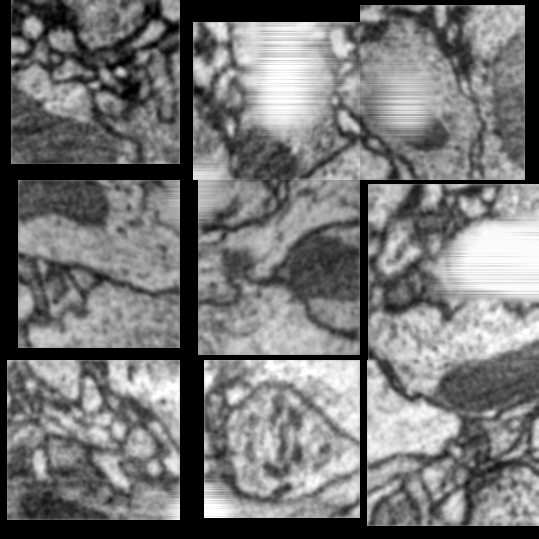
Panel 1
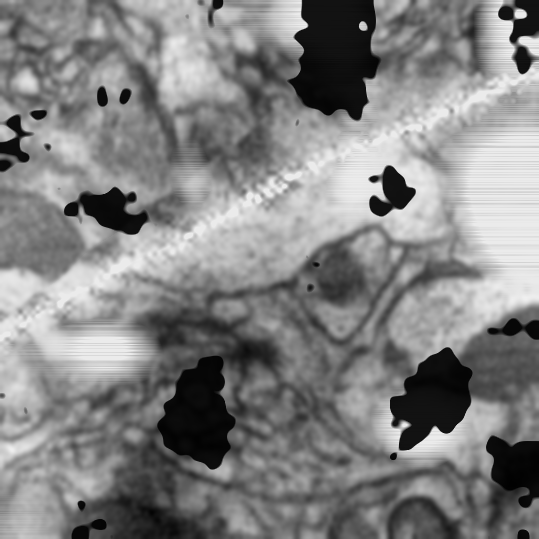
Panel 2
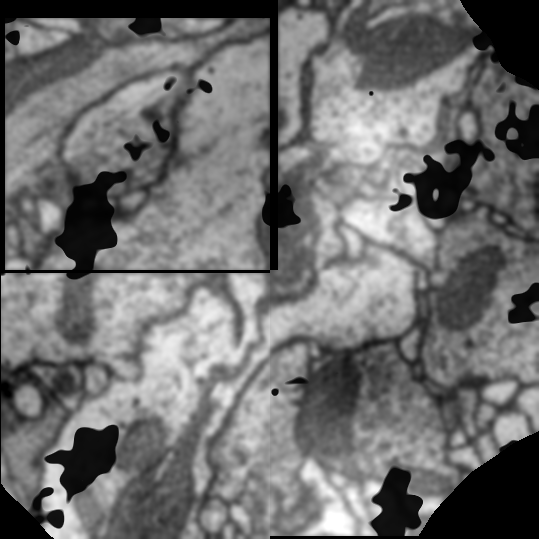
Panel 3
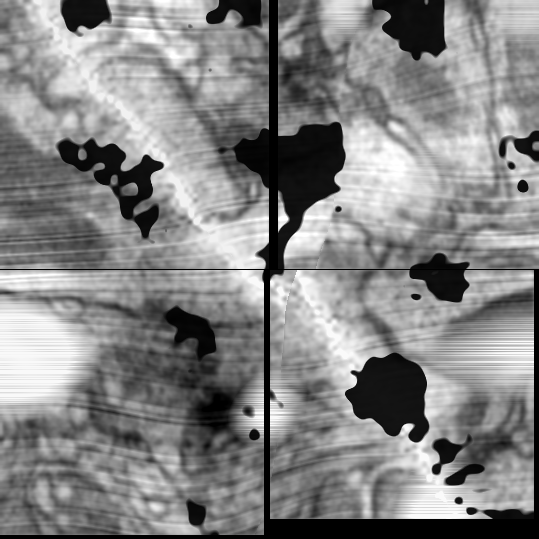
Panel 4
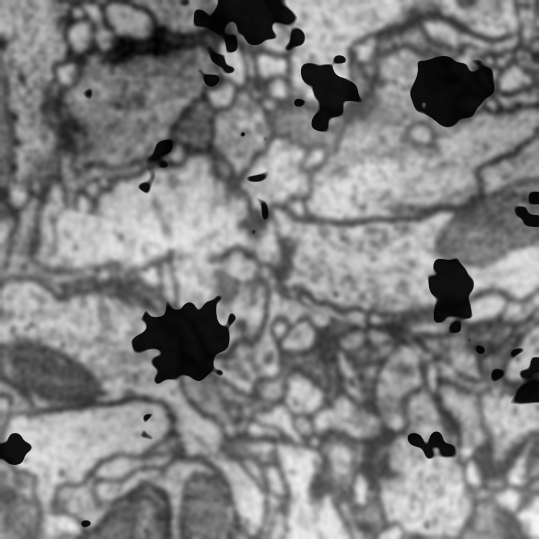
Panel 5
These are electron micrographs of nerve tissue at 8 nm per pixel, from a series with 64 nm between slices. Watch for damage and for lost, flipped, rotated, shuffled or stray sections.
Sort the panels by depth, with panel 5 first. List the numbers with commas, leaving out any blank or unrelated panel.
5, 2, 4, 1, 3

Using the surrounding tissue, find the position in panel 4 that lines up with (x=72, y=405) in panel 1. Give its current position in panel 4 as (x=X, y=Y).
(x=66, y=435)

